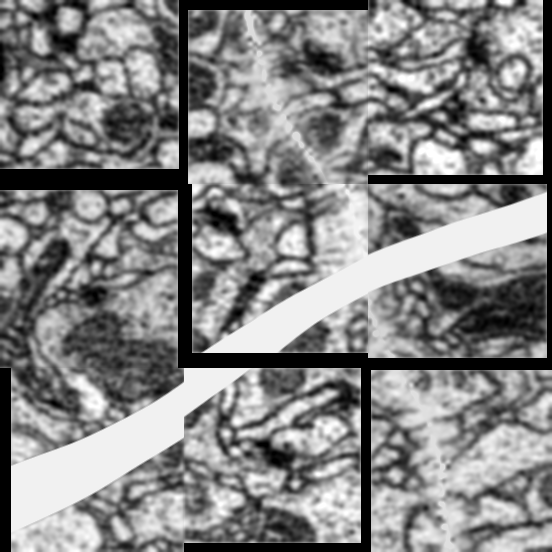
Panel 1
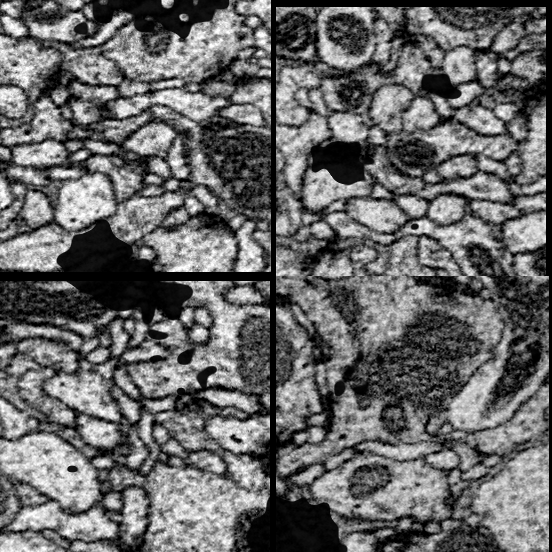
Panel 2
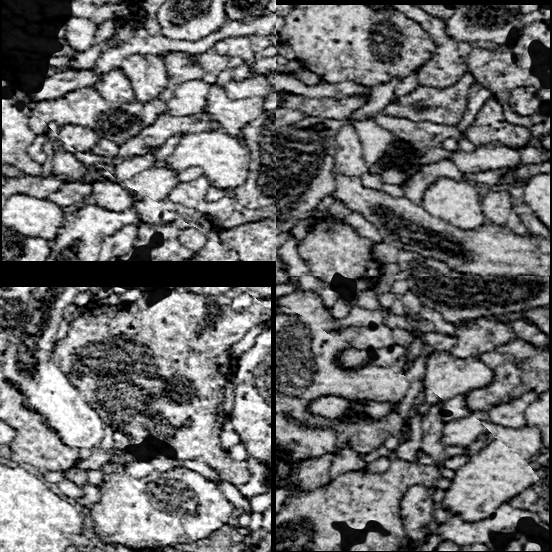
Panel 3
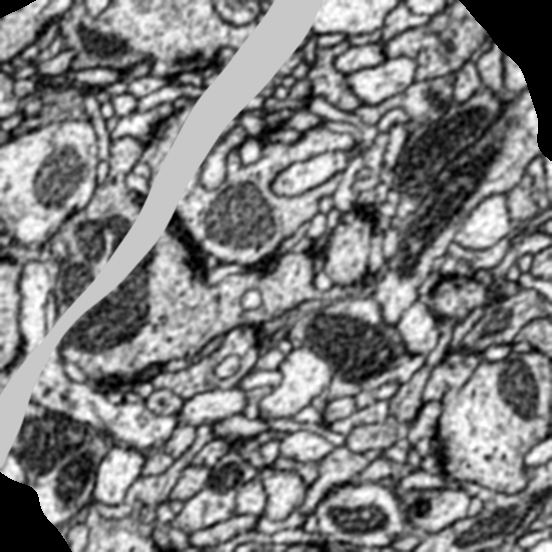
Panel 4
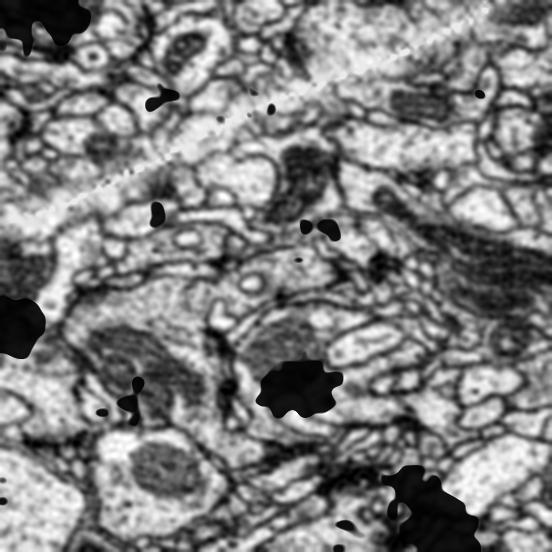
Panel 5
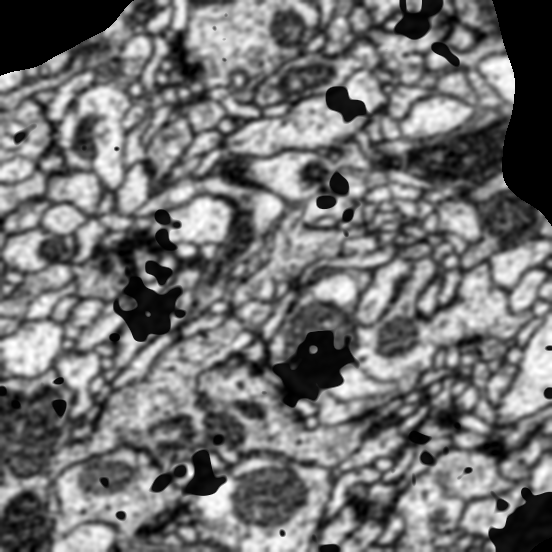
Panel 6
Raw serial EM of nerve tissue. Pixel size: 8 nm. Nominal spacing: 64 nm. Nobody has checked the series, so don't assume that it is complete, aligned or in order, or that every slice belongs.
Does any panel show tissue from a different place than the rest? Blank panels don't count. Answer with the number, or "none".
none

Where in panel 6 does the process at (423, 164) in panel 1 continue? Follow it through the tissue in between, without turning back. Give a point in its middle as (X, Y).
(430, 117)

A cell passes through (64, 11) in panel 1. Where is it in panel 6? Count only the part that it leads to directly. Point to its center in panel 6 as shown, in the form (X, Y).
(18, 169)

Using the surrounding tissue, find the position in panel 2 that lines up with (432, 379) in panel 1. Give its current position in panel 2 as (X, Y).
(115, 379)

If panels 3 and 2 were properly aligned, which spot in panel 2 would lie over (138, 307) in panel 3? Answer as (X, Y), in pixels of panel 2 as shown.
(413, 289)

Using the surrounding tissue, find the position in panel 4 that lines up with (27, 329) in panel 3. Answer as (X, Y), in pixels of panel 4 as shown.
(62, 405)

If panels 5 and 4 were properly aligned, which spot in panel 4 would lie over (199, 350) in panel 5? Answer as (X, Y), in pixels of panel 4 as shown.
(174, 273)

